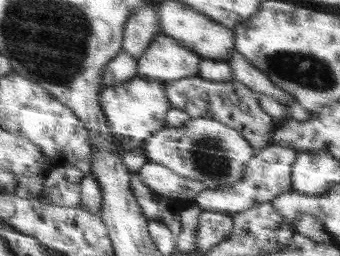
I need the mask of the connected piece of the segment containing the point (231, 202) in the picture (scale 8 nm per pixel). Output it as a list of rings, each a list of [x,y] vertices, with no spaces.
[[[272,144],[269,147],[257,149],[254,158],[244,165],[244,178],[232,187],[214,190],[203,188],[195,197],[195,203],[201,210],[220,211],[226,214],[245,213],[257,208],[275,197],[292,190],[292,165],[296,162],[297,153],[289,145]]]

